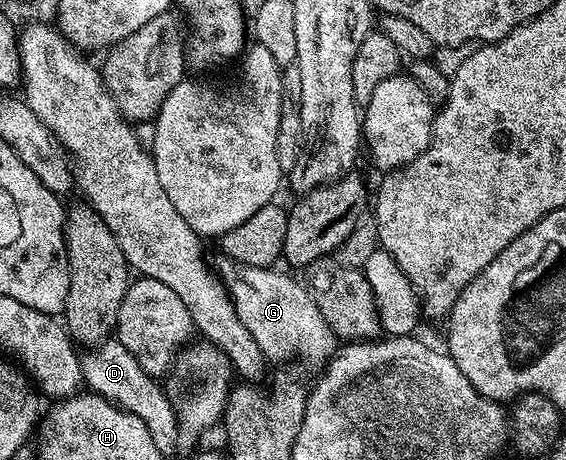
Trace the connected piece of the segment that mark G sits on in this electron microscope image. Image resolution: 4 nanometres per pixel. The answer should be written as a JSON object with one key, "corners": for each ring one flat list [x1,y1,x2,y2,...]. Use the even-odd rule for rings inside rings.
{"corners":[[218,255,216,275,224,285,226,292,233,303,235,314,238,315,243,326,247,326,247,331,255,338,256,345,265,356,266,361,281,360,277,362,289,362,292,356,298,356,305,364,324,365,329,357,333,355,338,347,338,337,334,336,329,329,329,322,319,314,319,308,309,297,305,290,305,285,300,279,297,280,288,271,277,272,276,267,272,268,249,268,245,264,236,264,229,256]]}

